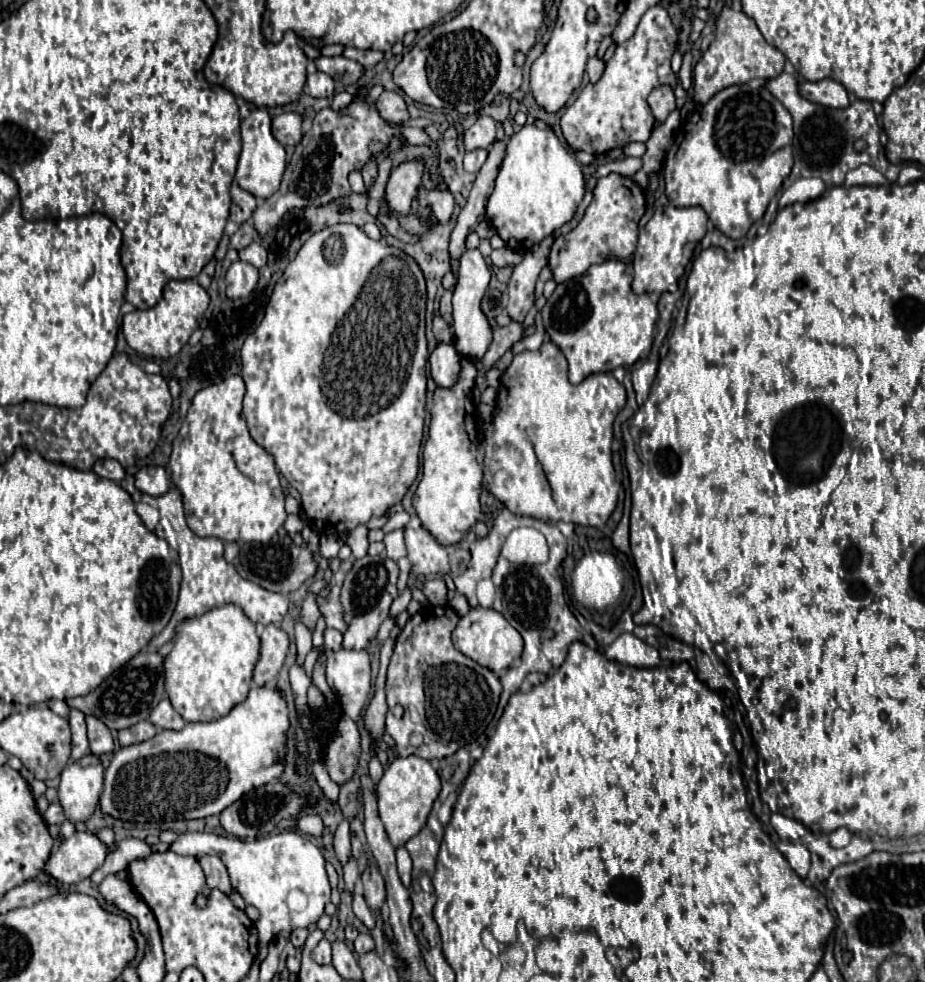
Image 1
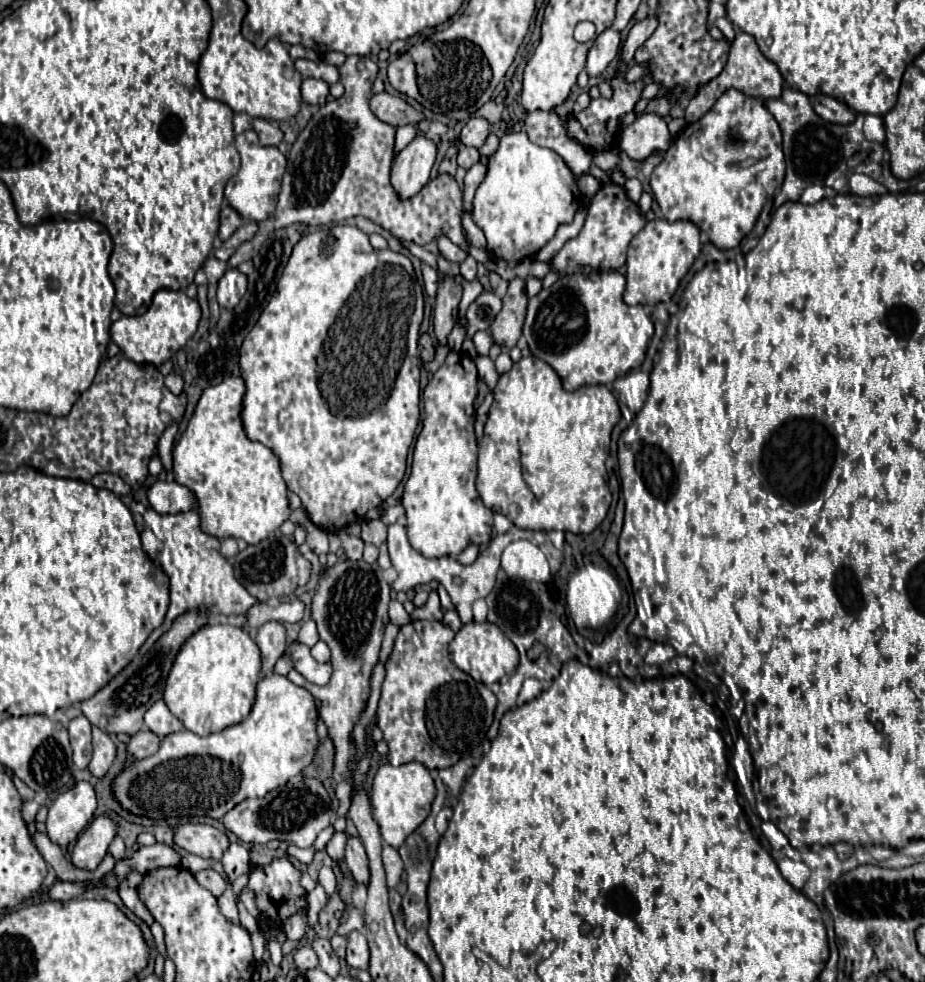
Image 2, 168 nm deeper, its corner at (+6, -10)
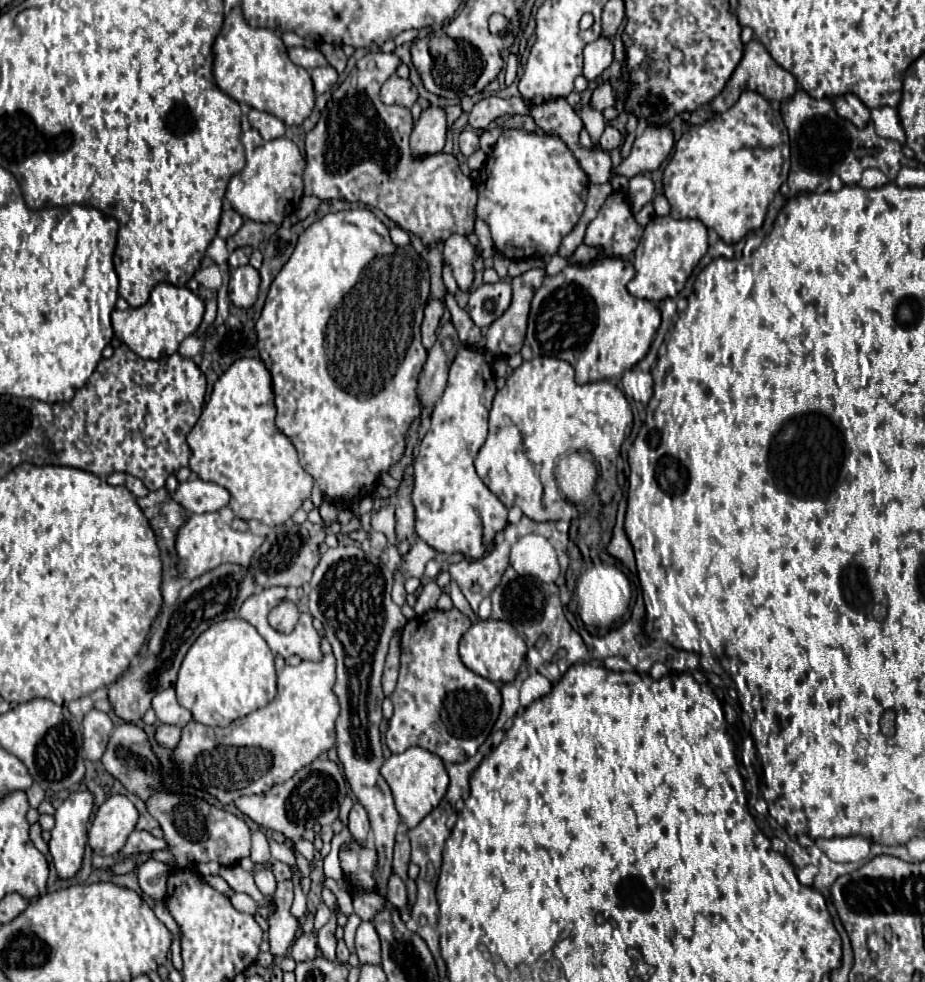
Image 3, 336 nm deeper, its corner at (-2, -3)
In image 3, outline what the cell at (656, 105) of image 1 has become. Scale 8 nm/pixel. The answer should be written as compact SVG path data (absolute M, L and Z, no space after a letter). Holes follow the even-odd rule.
M647 127L635 137L629 157L615 169L615 173L631 179L633 175L651 173L667 159L673 147L673 133L669 127Z

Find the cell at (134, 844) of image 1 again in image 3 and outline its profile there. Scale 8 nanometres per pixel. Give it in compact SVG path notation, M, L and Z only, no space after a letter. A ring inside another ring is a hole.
M147 859L139 867L139 885L143 893L147 893L151 899L163 899L167 893L167 877L173 871L171 865Z

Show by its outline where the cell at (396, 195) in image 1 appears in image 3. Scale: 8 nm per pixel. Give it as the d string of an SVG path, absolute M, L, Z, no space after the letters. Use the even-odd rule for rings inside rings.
M443 107L423 109L411 133L413 155L439 153L445 145L445 131L447 131L445 109Z

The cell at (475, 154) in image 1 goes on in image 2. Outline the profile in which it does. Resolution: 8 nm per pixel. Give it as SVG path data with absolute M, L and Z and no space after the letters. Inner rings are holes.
M461 146L459 148L459 156L457 156L457 164L465 170L469 170L473 164L477 164L481 158L479 150L477 148L467 148L467 146Z

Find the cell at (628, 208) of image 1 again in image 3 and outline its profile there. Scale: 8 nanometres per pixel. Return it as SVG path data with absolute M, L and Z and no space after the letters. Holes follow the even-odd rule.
M613 193L589 223L585 245L601 247L605 255L627 257L641 241L643 227L635 221L625 193Z

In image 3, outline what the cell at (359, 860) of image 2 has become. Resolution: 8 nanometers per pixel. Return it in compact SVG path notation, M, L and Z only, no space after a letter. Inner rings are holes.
M355 799L353 809L349 813L349 831L351 835L359 841L359 843L367 843L367 833L369 833L369 819L367 819L367 811L363 809L363 805Z

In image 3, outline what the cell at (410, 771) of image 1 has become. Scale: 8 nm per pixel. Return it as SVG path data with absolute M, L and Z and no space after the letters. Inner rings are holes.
M409 747L407 751L399 755L391 755L383 763L381 775L389 783L393 799L395 799L395 807L409 829L415 827L431 809L439 805L439 801L443 799L449 787L449 775L445 771L441 757L433 755L431 751L425 751L423 747Z

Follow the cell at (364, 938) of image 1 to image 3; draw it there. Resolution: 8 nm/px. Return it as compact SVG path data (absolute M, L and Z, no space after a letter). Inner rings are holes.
M363 921L357 927L355 949L357 949L357 957L359 957L361 965L365 965L365 963L379 965L381 963L381 945L379 945L379 935L377 935L373 923Z

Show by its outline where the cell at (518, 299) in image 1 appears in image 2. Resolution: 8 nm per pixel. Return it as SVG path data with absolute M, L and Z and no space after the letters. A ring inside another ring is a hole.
M513 278L509 282L507 294L503 296L503 308L489 328L493 340L501 344L505 350L511 350L517 344L525 322L525 312L527 312L525 280Z

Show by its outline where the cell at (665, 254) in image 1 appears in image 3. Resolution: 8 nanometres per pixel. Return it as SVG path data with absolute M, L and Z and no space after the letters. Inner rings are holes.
M669 215L653 217L643 231L639 247L635 249L635 277L629 281L627 289L633 297L647 301L677 297L677 293L683 289L685 281L705 253L707 227L699 219L673 219Z

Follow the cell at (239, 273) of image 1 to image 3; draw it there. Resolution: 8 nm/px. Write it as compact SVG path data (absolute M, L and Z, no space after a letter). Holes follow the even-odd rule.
M251 265L239 267L229 279L229 297L235 307L251 307L259 293L259 273Z

